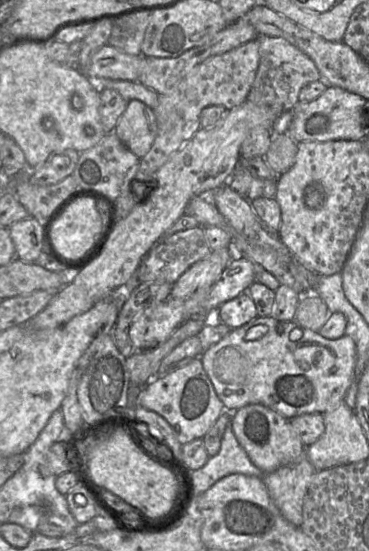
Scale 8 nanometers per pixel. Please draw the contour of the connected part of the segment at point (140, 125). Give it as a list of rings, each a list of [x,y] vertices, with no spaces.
[[[131,100],[113,133],[141,159],[151,149],[157,132],[158,124],[154,110],[139,100]]]

